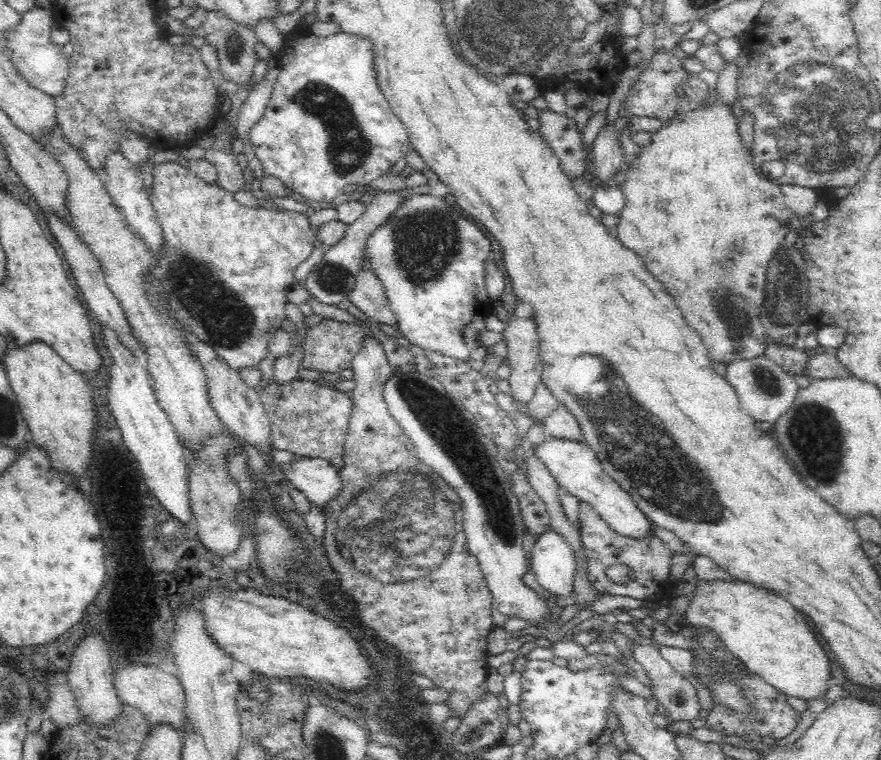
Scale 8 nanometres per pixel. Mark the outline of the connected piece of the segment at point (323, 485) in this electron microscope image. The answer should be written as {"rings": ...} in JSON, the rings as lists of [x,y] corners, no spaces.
{"rings":[[[318,457],[295,459],[290,470],[283,473],[300,492],[305,494],[311,504],[320,509],[326,508],[343,485],[335,466]]]}

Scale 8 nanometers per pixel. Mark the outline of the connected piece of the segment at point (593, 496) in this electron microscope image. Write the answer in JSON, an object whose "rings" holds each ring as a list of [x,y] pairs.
{"rings":[[[548,439],[535,449],[535,456],[547,466],[560,488],[587,502],[610,525],[610,528],[621,535],[633,539],[646,539],[654,535],[652,522],[637,507],[634,499],[606,471],[596,453],[586,443],[573,439]]]}

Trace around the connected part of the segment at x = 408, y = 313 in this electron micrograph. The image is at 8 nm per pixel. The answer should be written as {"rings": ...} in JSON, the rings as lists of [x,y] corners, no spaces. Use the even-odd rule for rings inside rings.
{"rings":[[[416,194],[372,231],[364,247],[362,268],[370,269],[382,282],[398,331],[404,339],[422,350],[466,361],[474,349],[486,349],[481,341],[482,332],[486,331],[484,316],[494,311],[494,302],[485,288],[484,252],[491,252],[488,248],[490,240],[474,222],[462,218],[456,208],[450,208],[440,197]]]}

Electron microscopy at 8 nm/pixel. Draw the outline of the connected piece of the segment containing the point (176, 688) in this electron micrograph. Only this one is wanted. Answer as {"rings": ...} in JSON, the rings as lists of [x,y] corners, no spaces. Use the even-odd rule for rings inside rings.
{"rings":[[[153,661],[150,665],[130,662],[127,666],[113,671],[114,689],[121,702],[140,710],[151,726],[170,725],[183,735],[188,718],[185,715],[185,694],[181,682],[175,675],[159,669]]]}

